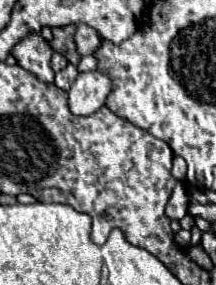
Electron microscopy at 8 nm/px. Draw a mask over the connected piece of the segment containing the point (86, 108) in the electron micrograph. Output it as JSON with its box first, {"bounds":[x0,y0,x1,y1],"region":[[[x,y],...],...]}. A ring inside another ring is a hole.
{"bounds":[68,70,110,116],"region":[[[98,70],[78,74],[72,88],[68,90],[68,108],[74,116],[90,116],[104,106],[110,94],[110,78]]]}

